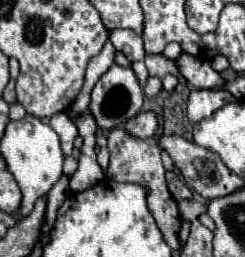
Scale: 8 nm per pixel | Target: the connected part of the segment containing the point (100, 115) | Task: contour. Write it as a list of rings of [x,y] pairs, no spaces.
[[[112,65],[94,85],[90,113],[100,129],[122,127],[142,109],[144,91],[130,67]]]

